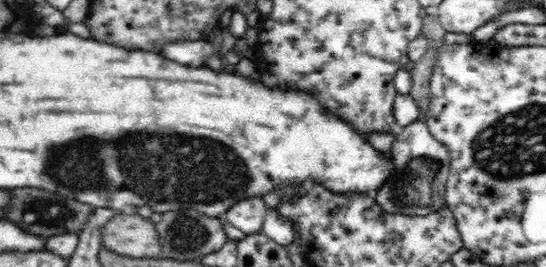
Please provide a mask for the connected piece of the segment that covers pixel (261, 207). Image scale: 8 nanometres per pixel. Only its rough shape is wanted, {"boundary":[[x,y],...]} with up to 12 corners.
{"boundary":[[262,197],[232,205],[223,218],[246,236],[262,234]]}

